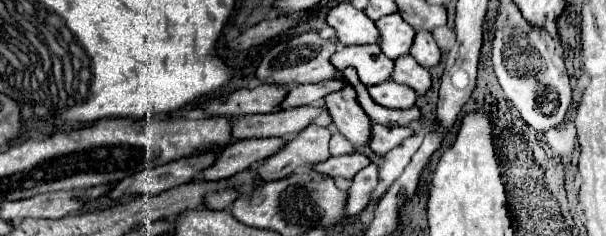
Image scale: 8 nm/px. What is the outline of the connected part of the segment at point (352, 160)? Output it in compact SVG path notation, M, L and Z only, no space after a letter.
M353 152L353 154L333 156L333 158L317 164L315 170L321 172L321 174L327 174L327 176L333 176L333 178L341 176L341 178L345 178L345 180L353 180L353 176L355 176L359 170L363 170L365 166L369 166L369 164L371 164L371 160L369 160L365 154Z

